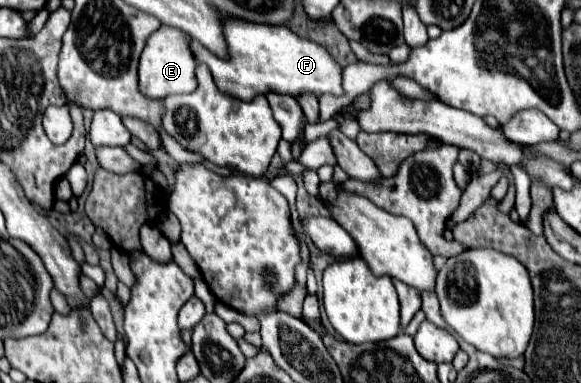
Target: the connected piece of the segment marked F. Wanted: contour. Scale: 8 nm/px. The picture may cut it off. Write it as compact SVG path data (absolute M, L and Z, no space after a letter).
M223 19L223 37L227 43L227 57L213 57L209 49L199 45L195 39L189 39L189 47L197 63L205 63L211 69L215 85L225 95L237 99L253 99L261 93L283 93L299 95L303 91L321 95L343 95L341 87L341 67L327 53L325 47L307 41L283 25L261 25L245 19Z

